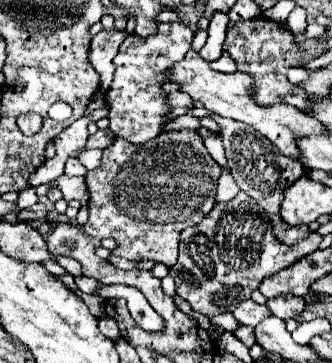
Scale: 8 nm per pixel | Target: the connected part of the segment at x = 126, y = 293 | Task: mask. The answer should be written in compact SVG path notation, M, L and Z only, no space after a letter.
M122 284L102 286L100 296L104 300L108 300L108 298L126 298L128 312L132 314L132 318L136 318L136 324L140 324L142 330L152 332L152 334L164 332L164 318L160 318L160 314L148 304L148 300L144 300L144 296L136 288L122 286Z

